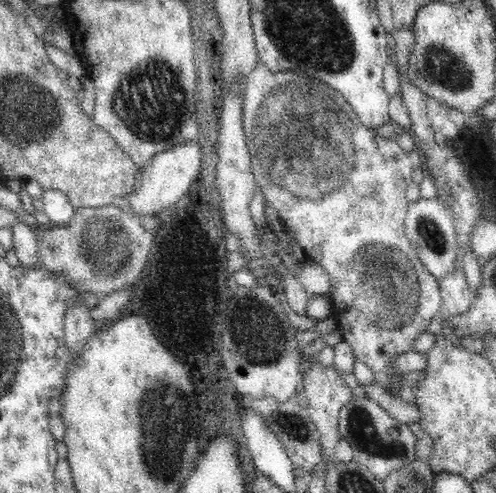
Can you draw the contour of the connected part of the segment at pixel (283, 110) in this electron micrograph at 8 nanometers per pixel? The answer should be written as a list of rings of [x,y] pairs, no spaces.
[[[258,61],[256,67],[253,67],[252,71],[247,75],[245,93],[243,126],[245,140],[251,155],[251,163],[253,164],[256,185],[262,187],[262,193],[279,213],[282,222],[296,233],[295,239],[304,248],[307,261],[316,262],[326,270],[330,280],[331,315],[337,321],[343,340],[352,346],[357,359],[372,369],[376,384],[387,388],[391,393],[398,393],[399,389],[406,383],[405,377],[396,378],[396,376],[388,374],[388,365],[390,365],[390,360],[388,359],[392,359],[394,355],[408,352],[412,347],[412,341],[416,339],[416,335],[426,332],[428,323],[434,317],[437,317],[437,312],[442,309],[439,281],[420,261],[418,252],[412,248],[412,244],[410,244],[410,240],[406,237],[404,231],[404,217],[406,209],[410,205],[407,198],[408,184],[414,181],[414,171],[425,171],[425,155],[421,152],[420,145],[415,144],[410,152],[402,151],[394,140],[380,135],[377,128],[366,127],[339,91],[299,71],[292,71],[291,69],[270,71],[264,63]]]

